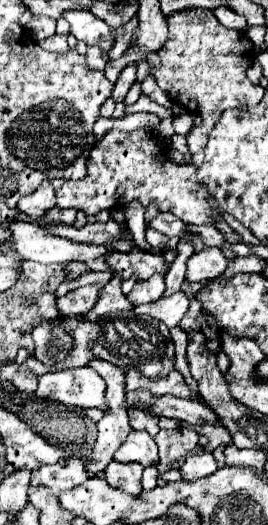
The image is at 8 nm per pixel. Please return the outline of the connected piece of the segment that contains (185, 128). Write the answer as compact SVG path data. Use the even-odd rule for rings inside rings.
M184 110L180 115L172 119L172 124L176 134L186 136L194 122L194 115L187 110Z

